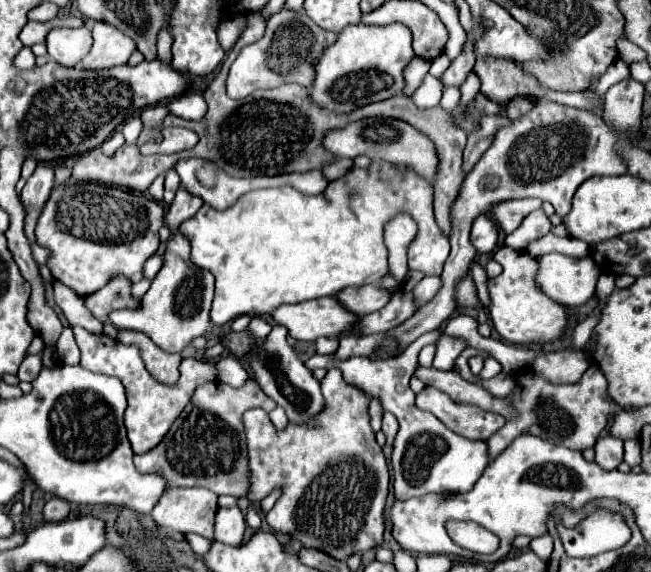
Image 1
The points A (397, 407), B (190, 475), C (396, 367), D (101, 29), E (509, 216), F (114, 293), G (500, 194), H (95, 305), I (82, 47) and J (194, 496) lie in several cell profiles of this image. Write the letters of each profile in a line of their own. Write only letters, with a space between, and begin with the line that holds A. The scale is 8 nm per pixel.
A C
B
D
E
F H
G
I
J

